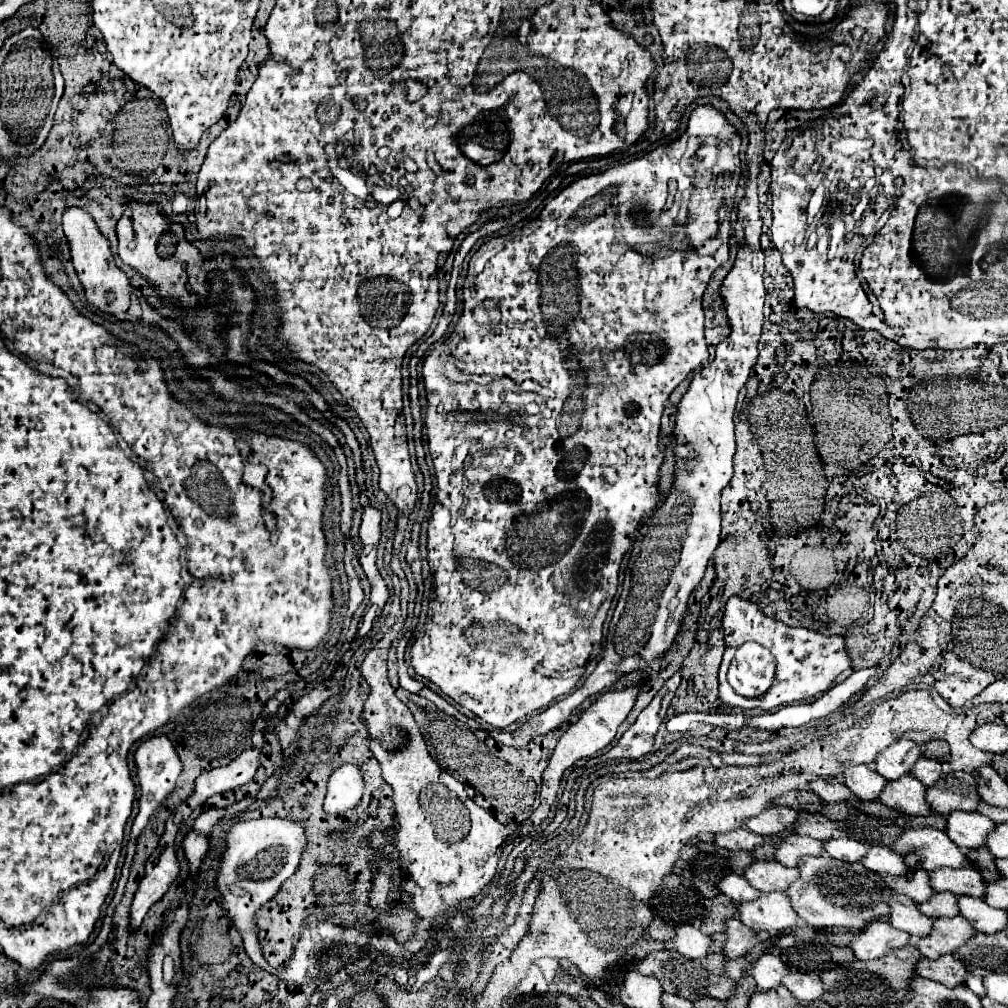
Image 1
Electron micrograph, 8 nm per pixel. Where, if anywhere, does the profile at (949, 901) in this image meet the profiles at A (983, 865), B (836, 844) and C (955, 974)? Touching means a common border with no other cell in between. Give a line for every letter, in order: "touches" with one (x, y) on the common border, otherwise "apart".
A: apart
B: apart
C: apart

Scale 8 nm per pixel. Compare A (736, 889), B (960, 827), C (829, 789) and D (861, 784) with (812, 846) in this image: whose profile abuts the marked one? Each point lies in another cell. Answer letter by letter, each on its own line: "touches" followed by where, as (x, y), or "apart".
A: apart
B: apart
C: apart
D: apart

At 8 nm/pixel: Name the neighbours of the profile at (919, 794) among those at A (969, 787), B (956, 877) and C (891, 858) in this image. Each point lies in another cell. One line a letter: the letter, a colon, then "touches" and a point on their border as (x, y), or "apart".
A: touches (928, 802)
B: apart
C: apart

